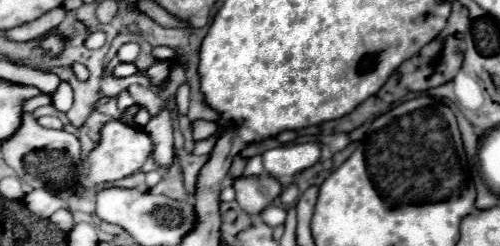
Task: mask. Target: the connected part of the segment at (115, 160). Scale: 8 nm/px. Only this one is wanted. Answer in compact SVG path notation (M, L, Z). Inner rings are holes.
M113 120L103 126L99 146L87 156L87 176L95 184L105 184L105 182L125 178L125 176L133 174L135 170L139 170L151 152L153 152L153 144L145 130L127 126L119 120Z

